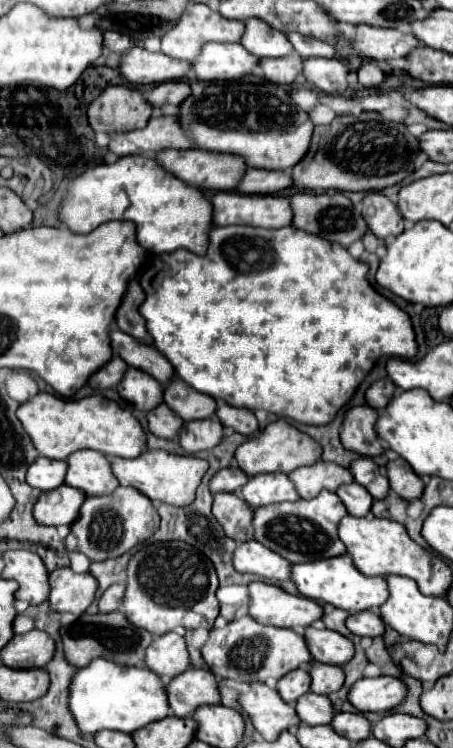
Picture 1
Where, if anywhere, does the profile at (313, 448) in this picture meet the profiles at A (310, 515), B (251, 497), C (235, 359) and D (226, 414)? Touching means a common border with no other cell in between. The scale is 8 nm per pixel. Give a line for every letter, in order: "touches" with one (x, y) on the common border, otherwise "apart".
A: apart
B: touches (269, 472)
C: touches (286, 419)
D: touches (256, 433)

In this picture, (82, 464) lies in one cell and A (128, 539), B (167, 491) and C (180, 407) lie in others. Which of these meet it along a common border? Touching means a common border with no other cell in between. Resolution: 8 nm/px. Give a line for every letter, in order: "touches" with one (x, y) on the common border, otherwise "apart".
A: touches (104, 495)
B: touches (113, 472)
C: apart

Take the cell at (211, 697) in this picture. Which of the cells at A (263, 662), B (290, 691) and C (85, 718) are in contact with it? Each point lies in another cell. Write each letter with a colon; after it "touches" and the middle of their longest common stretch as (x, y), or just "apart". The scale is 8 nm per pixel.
A: touches (212, 673)
B: apart
C: touches (167, 698)

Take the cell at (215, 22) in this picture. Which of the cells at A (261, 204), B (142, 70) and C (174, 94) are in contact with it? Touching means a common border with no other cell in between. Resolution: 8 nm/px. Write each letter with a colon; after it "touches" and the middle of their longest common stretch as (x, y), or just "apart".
A: apart
B: touches (175, 57)
C: apart

